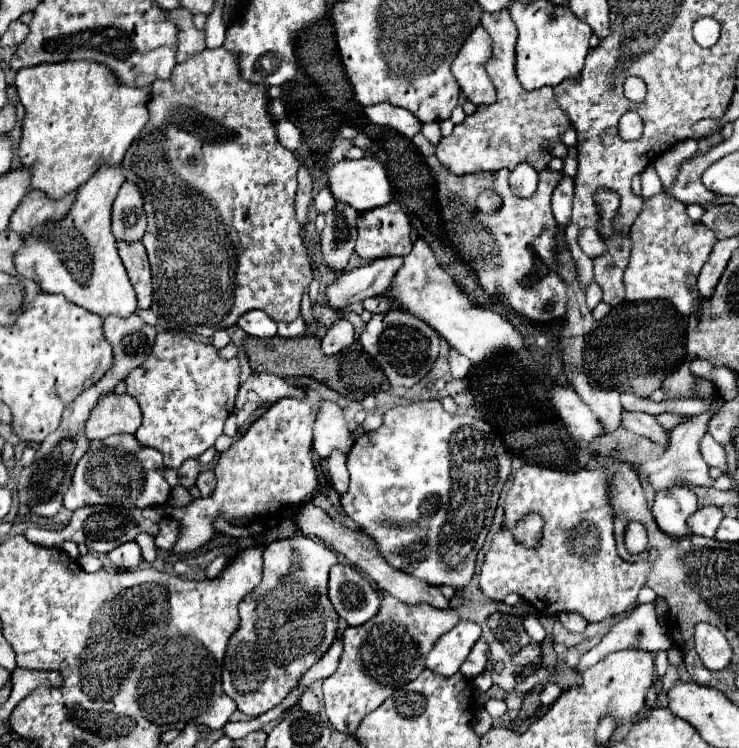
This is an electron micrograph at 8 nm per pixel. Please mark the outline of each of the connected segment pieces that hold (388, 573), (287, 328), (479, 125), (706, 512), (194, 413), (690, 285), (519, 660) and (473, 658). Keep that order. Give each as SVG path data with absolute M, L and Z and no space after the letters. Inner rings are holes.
M305 503L305 505L303 505L303 509L299 511L297 527L299 527L305 535L315 535L315 537L319 537L321 541L325 541L329 547L333 547L335 551L343 553L343 555L349 559L351 565L355 565L361 573L365 573L371 581L375 581L379 589L387 591L387 593L393 595L395 599L399 599L399 601L403 601L403 603L407 603L407 605L417 605L417 603L429 603L429 605L433 605L433 607L447 607L447 605L449 605L449 601L441 595L441 591L439 591L437 587L429 587L429 585L423 583L421 579L417 579L417 577L413 577L413 575L409 575L409 573L405 573L405 571L399 571L399 569L395 569L393 565L389 565L389 563L383 559L383 555L379 553L377 543L375 543L373 537L365 535L365 533L359 531L359 529L351 529L351 527L347 527L347 525L331 519L323 509L315 507L313 503Z
M299 317L291 323L279 323L277 335L279 337L301 337L301 335L305 335L305 321Z
M497 11L497 13L483 13L481 25L493 39L493 55L487 63L487 73L497 87L497 101L493 105L477 105L477 111L473 115L467 115L463 123L455 125L451 135L443 137L436 146L437 159L441 165L445 165L455 175L467 175L467 173L479 173L479 171L497 171L497 169L509 169L513 171L519 163L531 165L535 171L541 171L549 165L553 159L553 153L547 149L549 143L561 143L563 131L571 127L569 117L565 117L565 111L561 111L553 87L541 87L537 91L525 91L517 79L515 73L515 41L517 41L517 29L513 27L513 21L509 17L509 11Z
M703 507L699 511L695 511L689 517L689 529L693 535L701 535L701 537L713 537L715 529L719 527L723 515L719 511L719 507Z
M165 331L157 335L149 359L137 369L133 369L125 377L125 383L127 383L127 393L137 399L143 413L143 423L135 433L137 441L145 447L161 451L165 457L165 465L171 469L179 469L179 465L185 459L199 457L205 449L213 447L215 439L223 433L223 423L233 413L235 407L235 397L239 389L239 361L237 357L229 361L219 359L217 349L213 345L203 345L187 337L179 337Z
M665 193L645 201L639 217L631 227L629 239L633 241L633 247L623 275L625 299L669 299L685 317L697 311L697 303L701 299L697 291L697 273L707 261L717 239L703 223L693 223L687 217L685 203Z
M529 643L517 655L513 655L513 663L521 665L521 667L525 667L529 663L539 663L539 655L541 655L541 645L539 643Z
M479 639L475 643L475 647L471 649L469 657L465 659L465 663L461 665L461 673L467 677L467 679L473 679L477 677L479 673L483 673L485 665L487 665L487 653L489 653L489 643L485 639Z

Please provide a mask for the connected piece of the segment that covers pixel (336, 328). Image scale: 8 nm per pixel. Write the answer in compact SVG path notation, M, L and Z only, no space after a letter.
M339 321L321 339L321 349L323 349L325 355L335 355L341 349L349 347L353 341L355 341L355 337L353 337L353 325L349 321Z

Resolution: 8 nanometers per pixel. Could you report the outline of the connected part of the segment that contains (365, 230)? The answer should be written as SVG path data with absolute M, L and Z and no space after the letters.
M399 203L361 213L357 219L357 231L355 253L363 259L403 257L413 245L409 239L409 217Z

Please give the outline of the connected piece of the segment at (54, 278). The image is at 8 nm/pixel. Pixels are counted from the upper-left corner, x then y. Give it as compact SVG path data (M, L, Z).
M99 167L97 175L77 191L77 201L61 221L39 225L25 237L25 247L17 253L17 271L41 285L45 293L63 293L71 303L99 317L131 317L137 311L137 297L127 271L117 255L111 233L111 205L125 183L123 167Z

